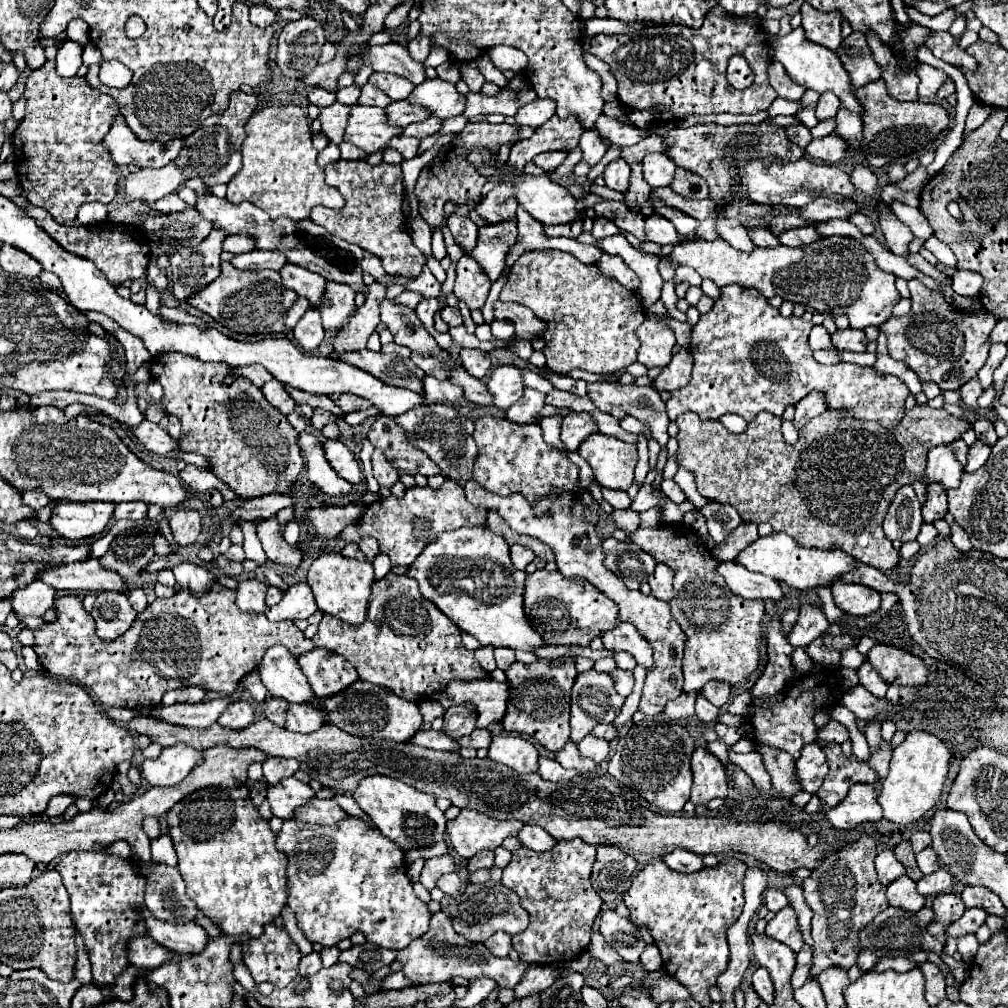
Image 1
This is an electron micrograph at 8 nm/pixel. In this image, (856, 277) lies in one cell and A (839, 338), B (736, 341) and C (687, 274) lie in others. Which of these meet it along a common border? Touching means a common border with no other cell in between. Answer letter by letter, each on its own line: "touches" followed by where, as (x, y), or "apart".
A: touches (856, 328)
B: touches (746, 288)
C: touches (693, 269)

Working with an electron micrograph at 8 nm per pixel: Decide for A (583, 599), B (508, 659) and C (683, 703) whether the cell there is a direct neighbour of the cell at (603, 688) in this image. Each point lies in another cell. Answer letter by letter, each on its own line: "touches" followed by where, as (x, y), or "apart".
A: apart
B: apart
C: apart

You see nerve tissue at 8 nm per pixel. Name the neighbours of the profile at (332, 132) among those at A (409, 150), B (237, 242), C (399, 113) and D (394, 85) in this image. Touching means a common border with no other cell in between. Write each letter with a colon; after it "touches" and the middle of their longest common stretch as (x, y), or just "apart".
A: apart
B: apart
C: apart
D: apart

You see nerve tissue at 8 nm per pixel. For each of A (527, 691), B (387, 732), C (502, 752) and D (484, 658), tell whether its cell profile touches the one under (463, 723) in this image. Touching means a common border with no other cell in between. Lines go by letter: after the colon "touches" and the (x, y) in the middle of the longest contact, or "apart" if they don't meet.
A: apart
B: apart
C: apart
D: apart

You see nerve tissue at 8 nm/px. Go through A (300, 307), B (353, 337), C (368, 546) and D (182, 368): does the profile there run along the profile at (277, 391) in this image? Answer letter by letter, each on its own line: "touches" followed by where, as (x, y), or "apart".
A: apart
B: apart
C: apart
D: touches (271, 404)

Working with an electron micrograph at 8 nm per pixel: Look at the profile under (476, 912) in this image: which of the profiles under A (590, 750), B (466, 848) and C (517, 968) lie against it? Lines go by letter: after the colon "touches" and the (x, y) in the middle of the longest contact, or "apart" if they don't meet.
A: apart
B: apart
C: touches (460, 933)

